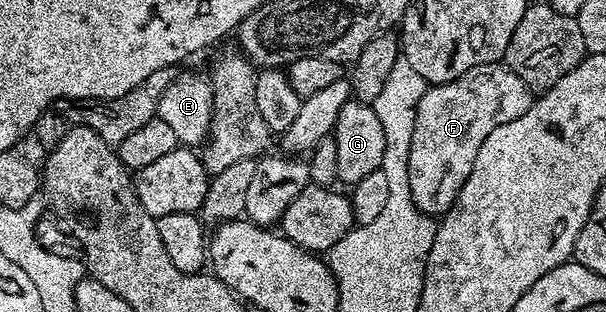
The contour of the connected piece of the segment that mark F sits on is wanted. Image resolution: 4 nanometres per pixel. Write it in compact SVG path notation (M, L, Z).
M500 62L479 65L455 81L430 86L417 106L409 154L409 184L417 208L425 215L444 216L459 197L463 181L471 177L479 145L499 125L523 117L534 98L523 77Z

